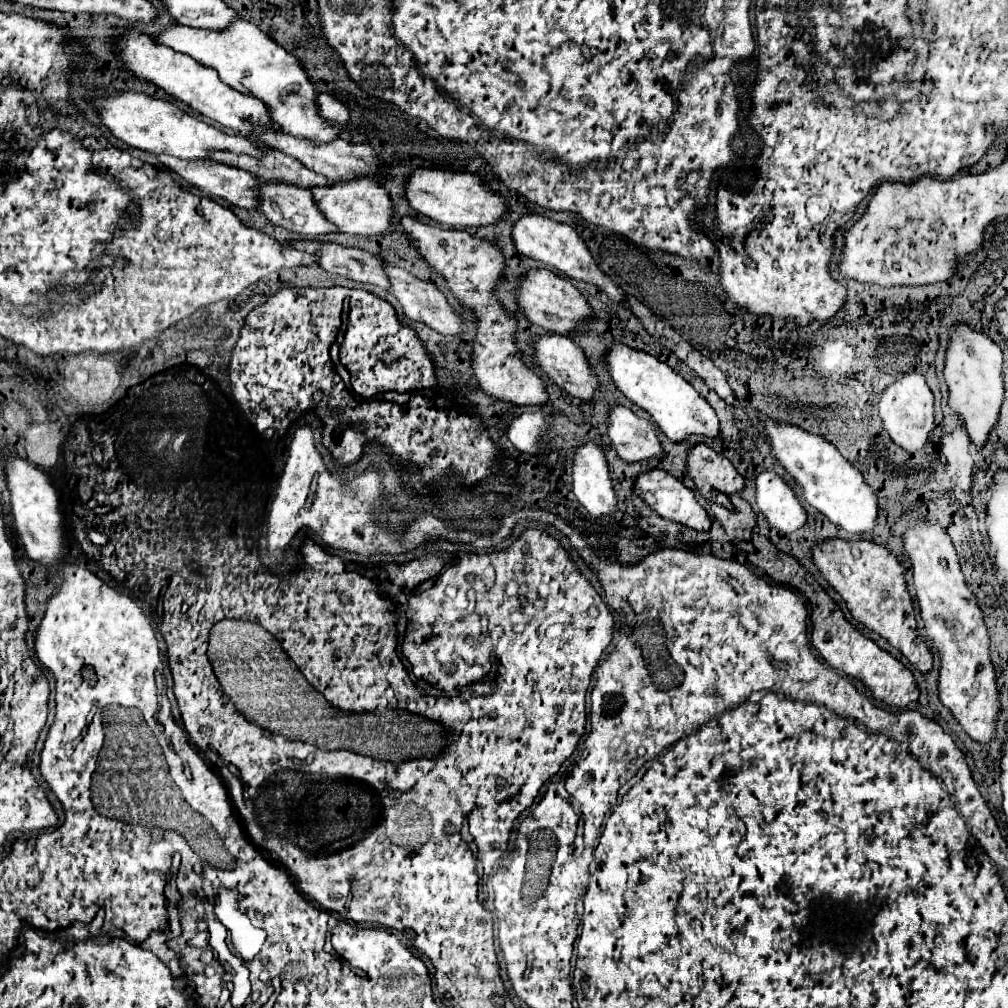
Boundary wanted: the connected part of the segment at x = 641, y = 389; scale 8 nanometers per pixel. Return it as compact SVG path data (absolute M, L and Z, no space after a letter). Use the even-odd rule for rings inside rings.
M615 344L615 348L605 358L605 366L609 368L619 392L627 396L633 404L649 412L669 440L683 442L689 436L719 438L719 420L711 404L665 362L659 362L657 358L645 352L637 352L627 346Z

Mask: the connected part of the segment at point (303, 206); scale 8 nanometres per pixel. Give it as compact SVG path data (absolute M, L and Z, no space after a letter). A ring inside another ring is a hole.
M261 184L261 208L275 226L297 234L317 236L339 232L319 210L311 190L289 188L289 184Z

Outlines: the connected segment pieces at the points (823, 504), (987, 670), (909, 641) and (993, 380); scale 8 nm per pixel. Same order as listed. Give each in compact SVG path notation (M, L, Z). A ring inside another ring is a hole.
M761 416L761 420L765 422L773 454L783 464L785 472L797 480L803 492L803 500L807 500L835 526L847 532L853 534L873 532L879 516L879 502L877 494L871 490L871 486L867 486L863 474L853 464L849 464L833 444L829 444L821 436L813 436L797 426L773 422L767 416Z
M931 522L913 524L903 540L913 564L925 632L941 654L939 698L971 740L989 744L995 738L995 722L1001 712L1001 702L997 674L989 656L989 638L981 638L987 636L987 628L977 598L967 590L955 548L941 526Z
M825 540L813 548L813 562L829 584L843 596L851 616L857 622L883 636L919 672L927 674L933 668L933 654L927 644L919 642L913 600L905 582L905 568L885 546L869 540Z
M967 324L953 328L953 340L945 358L945 382L949 386L949 408L963 420L971 442L983 448L997 426L1003 404L1003 358L999 346L985 334L973 332Z

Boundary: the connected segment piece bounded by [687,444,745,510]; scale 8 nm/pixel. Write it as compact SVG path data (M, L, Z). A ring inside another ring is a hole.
M699 444L689 450L687 466L703 498L733 510L731 496L745 488L745 478L735 470L735 466L727 458L723 458L709 446Z

